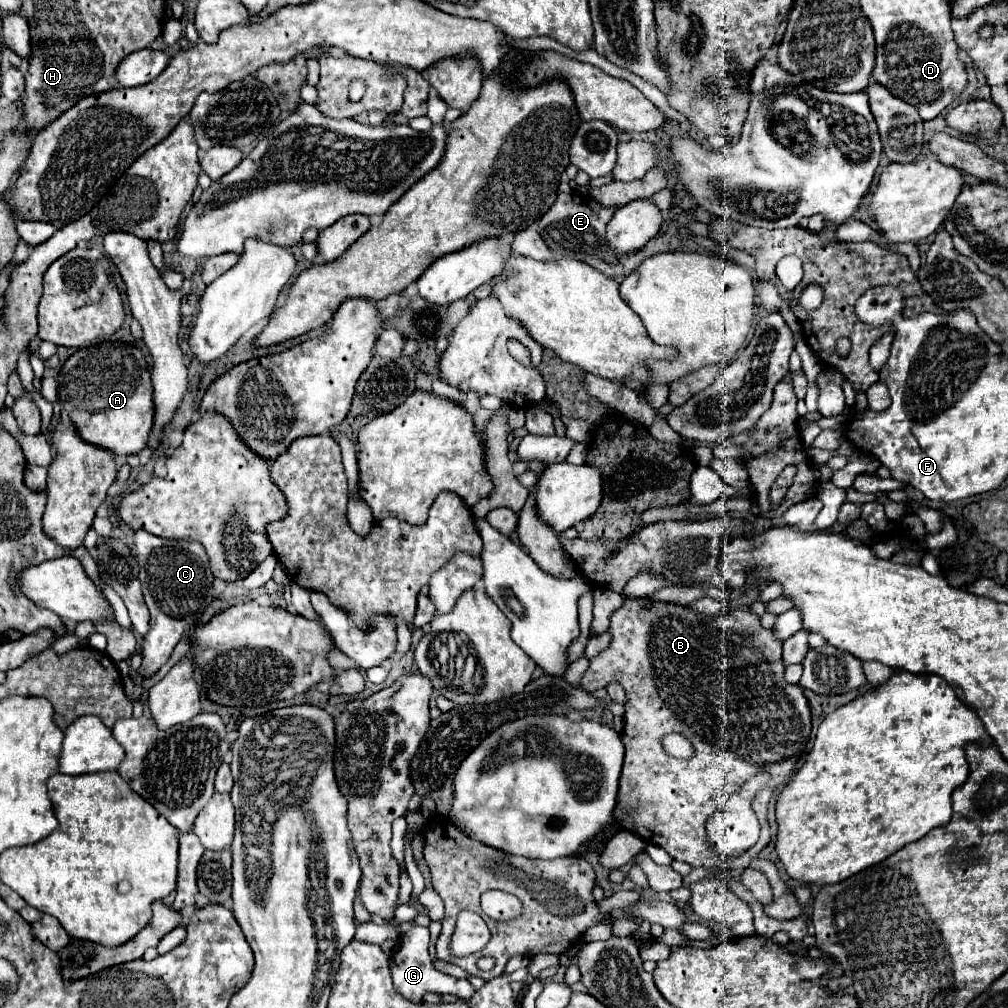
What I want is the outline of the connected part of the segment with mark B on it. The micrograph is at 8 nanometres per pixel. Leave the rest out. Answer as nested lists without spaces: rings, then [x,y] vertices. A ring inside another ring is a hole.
[[[625,593],[621,595],[623,605],[609,617],[611,643],[605,651],[591,659],[591,665],[581,679],[581,687],[591,693],[607,687],[609,683],[621,683],[627,691],[625,727],[621,733],[625,745],[625,763],[619,783],[615,819],[647,843],[663,847],[677,861],[685,861],[691,867],[719,867],[729,877],[739,879],[739,871],[749,867],[749,861],[771,839],[767,805],[777,783],[785,779],[795,765],[785,765],[783,771],[771,771],[773,781],[755,799],[761,837],[749,849],[749,857],[743,857],[743,863],[727,863],[715,853],[715,849],[709,847],[705,823],[741,787],[743,779],[751,777],[755,771],[769,771],[769,765],[763,763],[783,761],[805,751],[811,733],[809,701],[799,685],[785,681],[781,641],[775,639],[773,629],[765,629],[761,625],[759,615],[755,615],[749,607],[735,607],[723,615],[701,615],[685,605],[665,601],[647,603],[645,597],[629,599]],[[667,733],[687,737],[695,749],[695,755],[689,759],[667,755],[661,745],[661,739]]]

